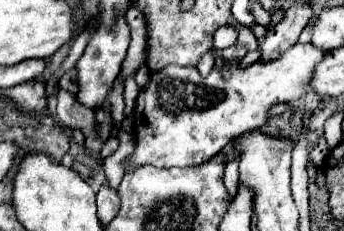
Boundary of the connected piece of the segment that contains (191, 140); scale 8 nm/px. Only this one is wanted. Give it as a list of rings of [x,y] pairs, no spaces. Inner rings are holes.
[[[309,44],[291,46],[279,60],[267,64],[251,64],[247,70],[239,70],[239,62],[227,62],[231,78],[223,80],[213,68],[207,78],[201,78],[197,68],[167,66],[149,76],[145,92],[141,88],[135,104],[135,136],[137,146],[129,158],[127,170],[141,164],[157,168],[189,168],[201,166],[215,154],[219,154],[231,138],[261,128],[273,104],[297,102],[311,92],[311,80],[315,66],[327,56],[325,50],[317,50]]]

